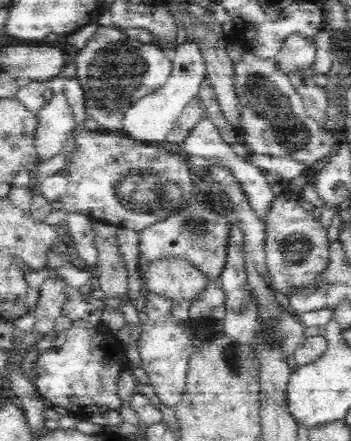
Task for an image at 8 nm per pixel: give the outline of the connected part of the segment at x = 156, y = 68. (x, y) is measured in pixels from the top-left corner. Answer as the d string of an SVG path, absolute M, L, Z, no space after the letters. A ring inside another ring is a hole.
M99 27L85 50L77 52L75 62L75 77L83 88L88 118L95 120L101 130L120 133L124 112L143 96L163 88L169 80L173 57L173 49L163 51L157 44L128 39L123 30L116 27Z

